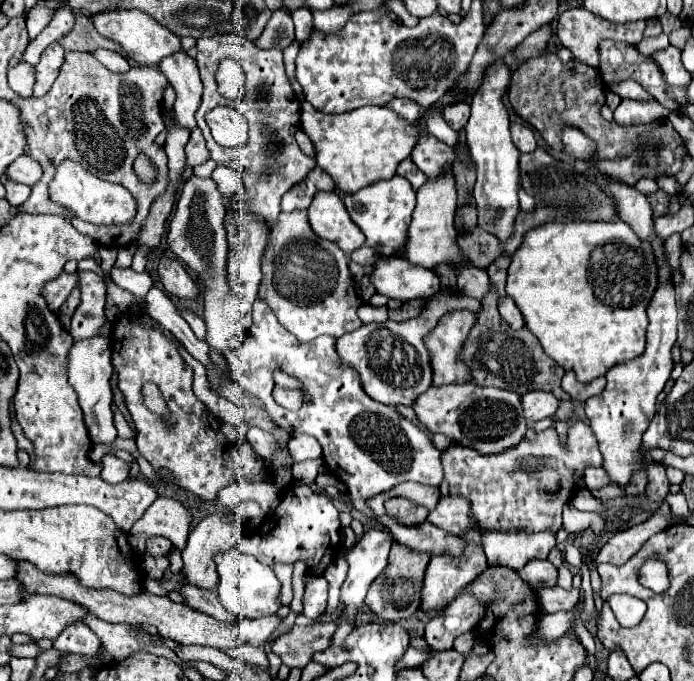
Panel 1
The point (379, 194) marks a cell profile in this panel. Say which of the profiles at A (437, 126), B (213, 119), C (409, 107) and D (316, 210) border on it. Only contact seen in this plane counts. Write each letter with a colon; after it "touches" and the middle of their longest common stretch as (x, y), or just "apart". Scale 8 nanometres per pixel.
A: apart
B: apart
C: apart
D: touches (352, 220)

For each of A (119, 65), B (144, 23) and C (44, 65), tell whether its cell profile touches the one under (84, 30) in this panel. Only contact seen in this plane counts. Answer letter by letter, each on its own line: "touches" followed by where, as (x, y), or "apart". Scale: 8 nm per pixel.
A: touches (111, 50)
B: touches (107, 37)
C: touches (61, 45)

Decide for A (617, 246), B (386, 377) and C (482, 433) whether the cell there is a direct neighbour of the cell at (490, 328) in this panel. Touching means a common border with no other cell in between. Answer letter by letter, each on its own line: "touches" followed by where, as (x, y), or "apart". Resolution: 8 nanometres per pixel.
A: touches (543, 348)
B: touches (480, 308)
C: touches (496, 386)

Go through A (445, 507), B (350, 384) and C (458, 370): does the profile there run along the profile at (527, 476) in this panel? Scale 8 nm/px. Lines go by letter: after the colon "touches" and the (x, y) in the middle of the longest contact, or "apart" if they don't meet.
A: touches (470, 507)
B: touches (442, 465)
C: apart

